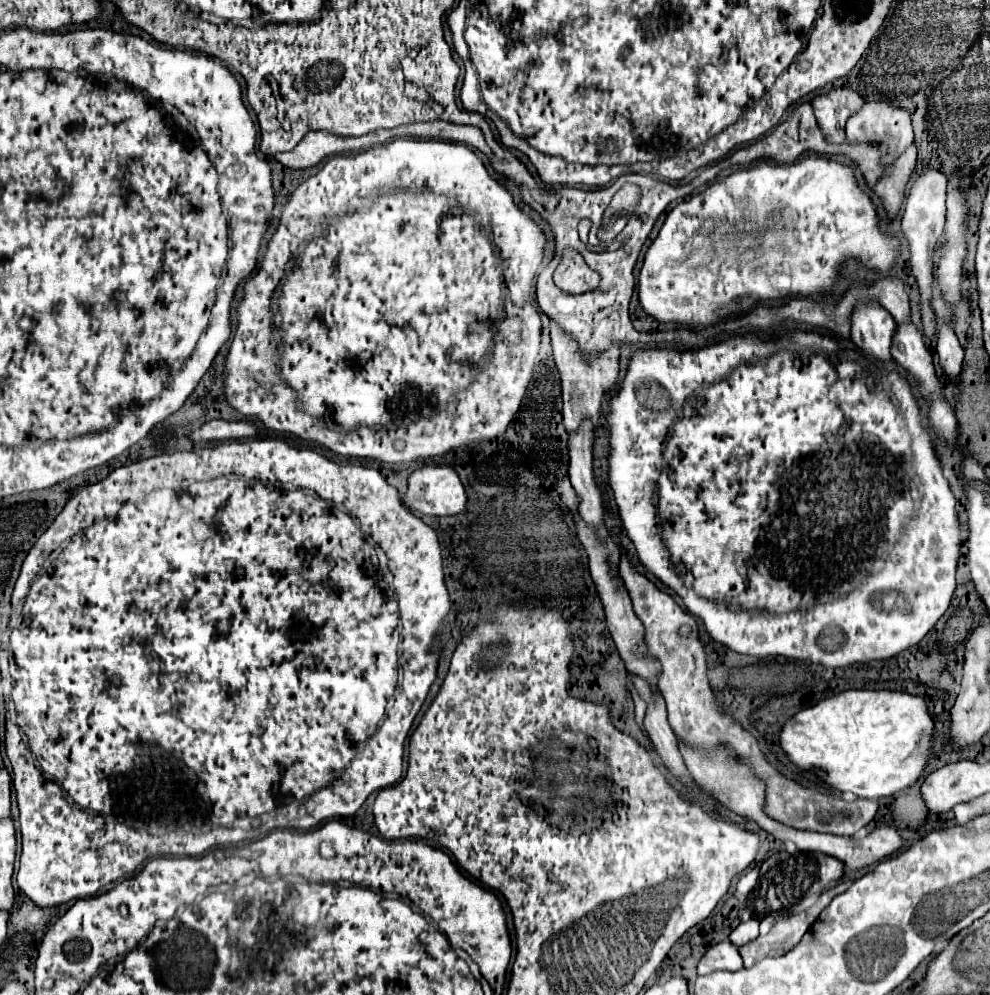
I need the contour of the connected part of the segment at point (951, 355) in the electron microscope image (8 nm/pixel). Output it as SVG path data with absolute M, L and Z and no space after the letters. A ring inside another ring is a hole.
M942 326L936 342L936 352L940 356L940 368L944 370L946 378L952 382L960 380L962 374L962 358L964 350L958 344L958 338L950 326Z

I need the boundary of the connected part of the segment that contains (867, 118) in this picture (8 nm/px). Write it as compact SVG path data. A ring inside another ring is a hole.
M886 98L868 100L868 102L864 102L864 106L856 114L852 114L848 118L848 122L846 122L846 136L852 142L864 142L864 140L876 140L876 142L880 142L882 152L884 152L884 162L890 164L914 140L912 118L910 118L908 110L904 110L900 106L894 106Z

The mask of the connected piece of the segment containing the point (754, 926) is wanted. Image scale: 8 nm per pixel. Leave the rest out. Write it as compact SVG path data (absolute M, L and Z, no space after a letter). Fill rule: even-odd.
M748 920L748 922L738 924L738 926L732 930L730 942L732 942L734 946L742 946L742 944L754 940L756 936L758 936L758 922L756 922L756 920Z

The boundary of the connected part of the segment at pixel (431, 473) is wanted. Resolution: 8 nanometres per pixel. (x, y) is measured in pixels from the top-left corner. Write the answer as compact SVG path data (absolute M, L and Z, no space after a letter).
M422 466L408 478L404 502L422 514L456 516L466 508L468 496L452 468Z

